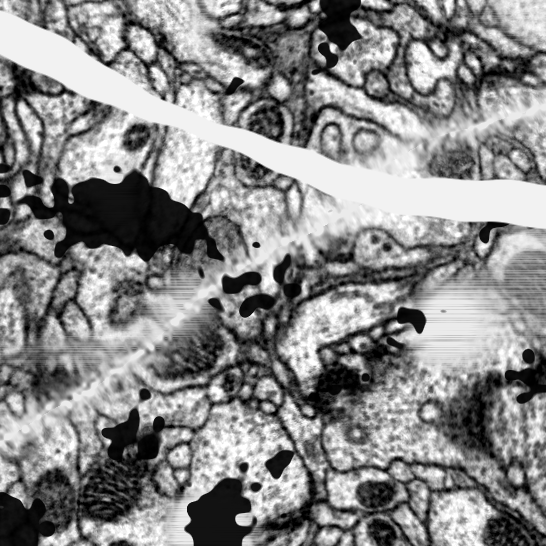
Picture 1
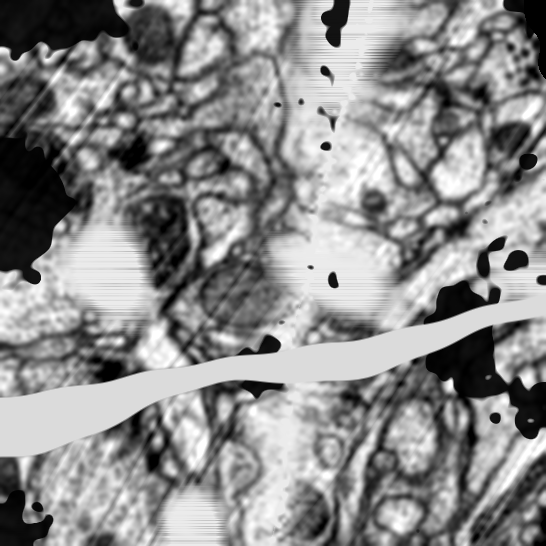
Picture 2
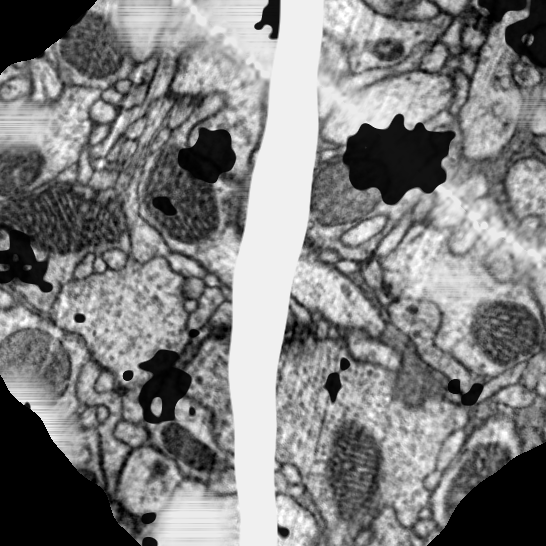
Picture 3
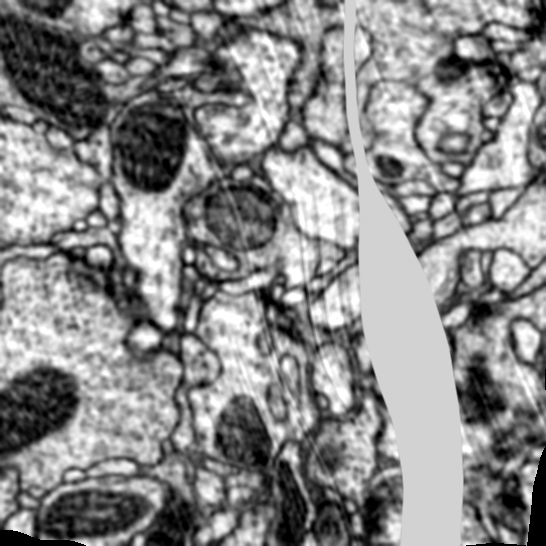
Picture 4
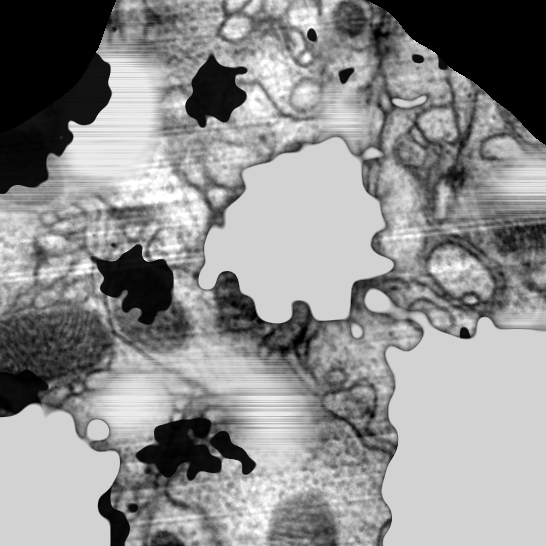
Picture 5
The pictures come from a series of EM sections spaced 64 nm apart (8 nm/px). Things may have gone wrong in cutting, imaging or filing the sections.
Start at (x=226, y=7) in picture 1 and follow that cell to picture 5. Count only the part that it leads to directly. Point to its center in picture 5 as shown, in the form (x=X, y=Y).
(x=438, y=123)

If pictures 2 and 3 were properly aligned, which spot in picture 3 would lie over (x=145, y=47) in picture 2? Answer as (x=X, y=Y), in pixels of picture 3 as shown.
(x=94, y=61)

